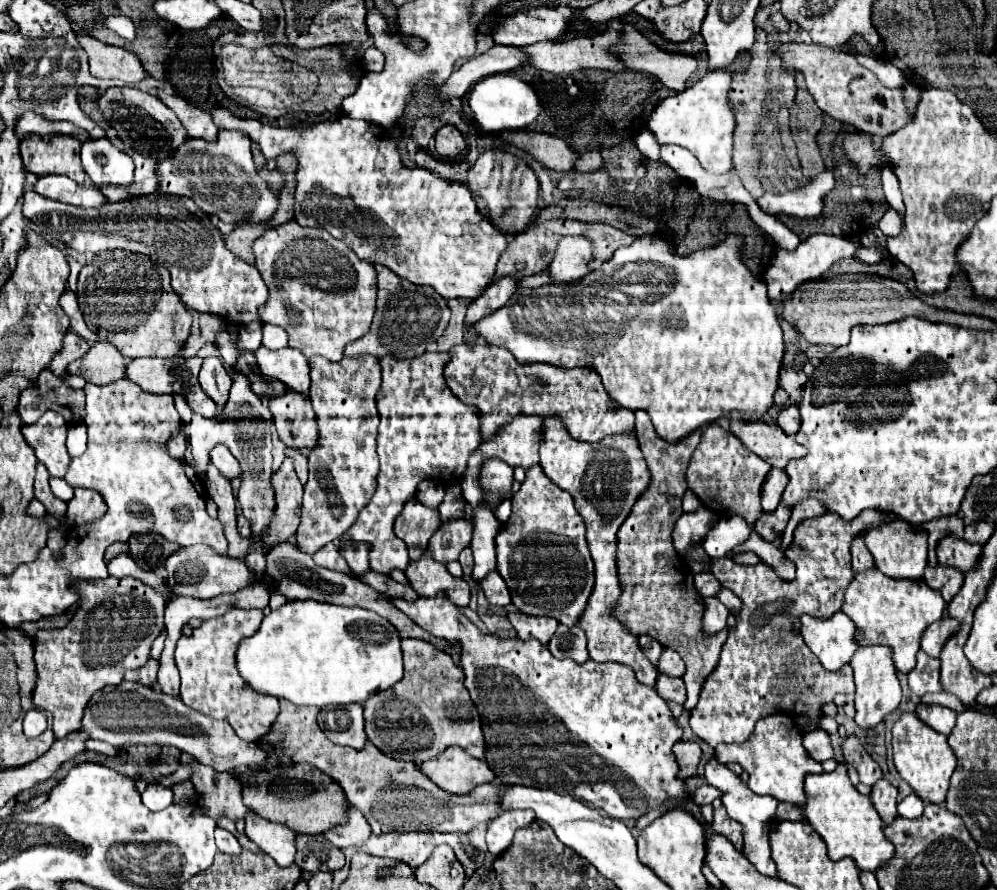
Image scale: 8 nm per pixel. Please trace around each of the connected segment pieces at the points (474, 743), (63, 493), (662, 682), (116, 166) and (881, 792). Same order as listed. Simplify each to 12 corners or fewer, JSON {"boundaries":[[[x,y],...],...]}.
{"boundaries":[[[402,640],[404,678],[364,702],[384,754],[484,758],[452,656]],[[50,478],[56,498],[72,500],[74,488],[64,478]],[[660,674],[656,692],[664,700],[684,704],[682,678]],[[104,138],[82,144],[96,188],[128,186],[132,158]],[[888,780],[872,786],[870,800],[886,826],[898,816],[894,788]]]}

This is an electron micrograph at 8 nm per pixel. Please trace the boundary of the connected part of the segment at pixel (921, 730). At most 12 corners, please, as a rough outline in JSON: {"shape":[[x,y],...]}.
{"shape":[[916,714],[892,728],[894,766],[940,804],[956,770],[946,736]]}

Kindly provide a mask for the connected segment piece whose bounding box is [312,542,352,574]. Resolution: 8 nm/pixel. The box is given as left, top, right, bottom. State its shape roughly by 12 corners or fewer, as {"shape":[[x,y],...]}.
{"shape":[[334,542],[316,552],[314,562],[336,572],[346,572],[348,564]]}

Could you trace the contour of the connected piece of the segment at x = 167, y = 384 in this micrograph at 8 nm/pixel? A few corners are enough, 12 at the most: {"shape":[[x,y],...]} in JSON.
{"shape":[[136,358],[126,376],[152,394],[180,394],[212,418],[202,358]]}

